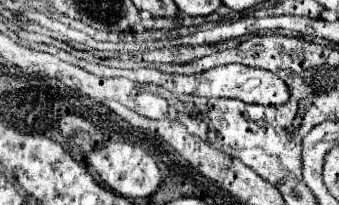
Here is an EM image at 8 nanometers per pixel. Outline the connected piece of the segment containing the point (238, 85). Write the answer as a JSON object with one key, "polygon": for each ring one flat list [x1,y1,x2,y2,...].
{"polygon":[[29,44,33,50,43,50,43,52,49,52,53,56,57,56,59,60,65,60,73,66,79,66,79,68,85,68,87,72,93,72,101,78,113,78,113,76,125,76,133,82,151,82,151,84,159,84,171,92,177,92,177,94,195,94,195,96,203,96,203,98,239,98,243,102,249,102,249,104,261,104,261,106,281,106,285,102,289,102,289,86,273,72,269,70,263,70,263,68,249,68,249,66,243,66,243,64,229,64,229,66,217,66,213,70,207,70,203,74,195,74,195,76,179,76,179,74,163,74,163,72,157,72,157,70,147,70,147,68,141,68,141,70,115,70,115,68,107,68,107,66,101,66,101,64,91,64,91,62,85,62,85,60,77,60,75,56,55,48,55,46,45,46,45,44]]}

